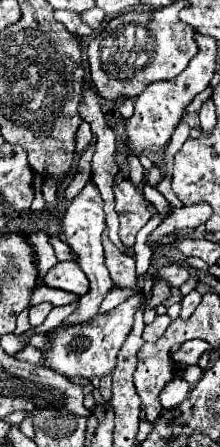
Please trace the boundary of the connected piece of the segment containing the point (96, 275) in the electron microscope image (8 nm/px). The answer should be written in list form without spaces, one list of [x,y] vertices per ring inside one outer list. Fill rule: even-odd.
[[[88,182],[86,188],[80,192],[80,196],[70,202],[70,206],[66,208],[66,212],[62,216],[62,224],[64,224],[64,232],[68,236],[70,246],[80,256],[80,262],[78,264],[86,272],[86,276],[90,280],[90,292],[78,300],[76,310],[64,320],[64,324],[66,326],[86,324],[86,322],[90,322],[98,314],[98,308],[100,308],[102,300],[106,298],[108,290],[114,286],[114,282],[112,282],[112,278],[108,274],[108,268],[104,264],[104,250],[102,250],[102,240],[100,240],[102,238],[102,232],[106,228],[104,214],[102,214],[102,200],[100,200],[98,188],[92,182]]]

